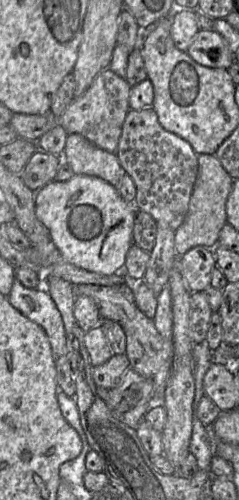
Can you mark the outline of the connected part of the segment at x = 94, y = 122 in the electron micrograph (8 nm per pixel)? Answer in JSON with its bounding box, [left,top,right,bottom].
[58,68,131,153]

